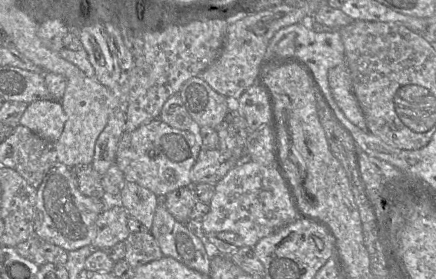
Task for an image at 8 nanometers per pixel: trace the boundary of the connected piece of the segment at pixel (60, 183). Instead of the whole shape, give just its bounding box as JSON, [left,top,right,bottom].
[34,161,104,252]

